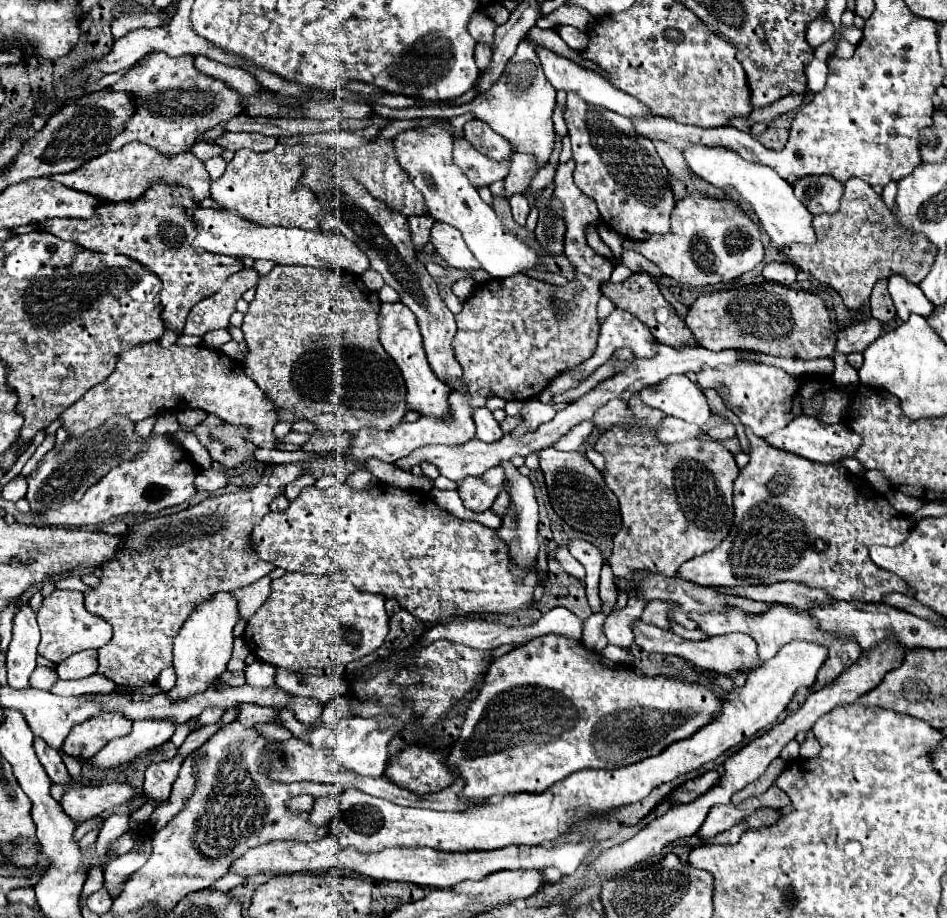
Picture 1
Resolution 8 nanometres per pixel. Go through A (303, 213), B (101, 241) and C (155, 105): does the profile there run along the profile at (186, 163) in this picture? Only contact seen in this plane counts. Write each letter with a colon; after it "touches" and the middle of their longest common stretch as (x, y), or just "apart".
A: touches (209, 188)
B: touches (153, 184)
C: touches (150, 147)

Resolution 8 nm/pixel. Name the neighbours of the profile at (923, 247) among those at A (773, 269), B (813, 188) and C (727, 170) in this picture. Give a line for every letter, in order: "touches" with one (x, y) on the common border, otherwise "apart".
A: touches (792, 265)
B: touches (839, 204)
C: touches (800, 243)

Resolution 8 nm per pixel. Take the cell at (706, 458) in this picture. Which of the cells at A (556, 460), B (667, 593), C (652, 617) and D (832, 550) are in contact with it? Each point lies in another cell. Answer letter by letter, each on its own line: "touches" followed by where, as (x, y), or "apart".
A: touches (617, 502)
B: touches (647, 575)
C: touches (642, 610)
D: touches (728, 532)

